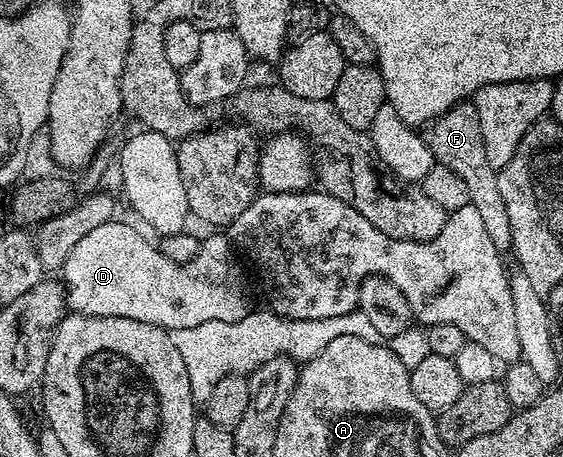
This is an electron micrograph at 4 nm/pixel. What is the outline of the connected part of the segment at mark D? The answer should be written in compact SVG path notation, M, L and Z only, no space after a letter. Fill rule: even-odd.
M113 220L106 224L101 224L98 228L93 228L87 236L82 236L82 240L78 240L76 245L76 253L74 255L74 263L76 262L76 282L68 282L66 286L66 306L69 311L77 314L93 314L94 316L122 316L130 320L142 320L146 324L154 324L161 326L163 330L173 331L178 328L195 328L198 324L206 324L207 322L237 322L242 320L250 313L250 305L248 306L248 294L244 291L244 274L240 271L240 266L236 263L237 255L234 253L234 247L223 233L216 232L213 238L204 238L200 244L198 256L194 256L194 260L190 260L186 264L178 265L174 260L166 260L166 256L162 256L159 245L155 241L147 242L138 231L132 226L127 226L124 222Z

